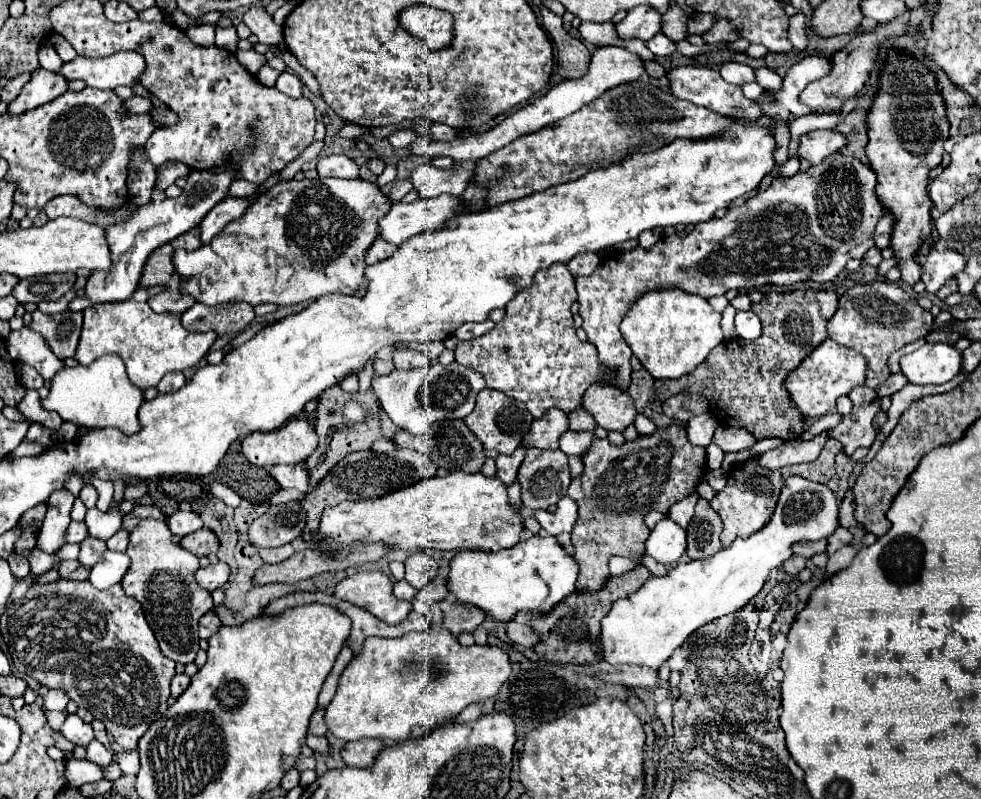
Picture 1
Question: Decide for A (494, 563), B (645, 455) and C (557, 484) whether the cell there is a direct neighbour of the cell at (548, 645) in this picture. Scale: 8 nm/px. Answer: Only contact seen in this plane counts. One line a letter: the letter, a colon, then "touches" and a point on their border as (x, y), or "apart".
A: touches (543, 613)
B: touches (594, 591)
C: apart

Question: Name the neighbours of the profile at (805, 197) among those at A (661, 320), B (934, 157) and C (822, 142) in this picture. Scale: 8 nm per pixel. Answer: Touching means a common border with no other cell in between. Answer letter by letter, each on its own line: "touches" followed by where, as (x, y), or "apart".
A: touches (641, 298)
B: touches (875, 186)
C: touches (826, 157)

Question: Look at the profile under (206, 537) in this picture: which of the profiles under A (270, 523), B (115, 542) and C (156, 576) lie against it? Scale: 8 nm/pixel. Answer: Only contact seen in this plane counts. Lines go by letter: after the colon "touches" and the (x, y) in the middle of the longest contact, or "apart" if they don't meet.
A: apart
B: apart
C: touches (189, 551)

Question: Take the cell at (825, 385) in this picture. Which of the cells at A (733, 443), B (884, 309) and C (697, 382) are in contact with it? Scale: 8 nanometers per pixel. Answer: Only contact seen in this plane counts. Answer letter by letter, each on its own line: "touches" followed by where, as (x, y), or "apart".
A: apart
B: touches (855, 351)
C: touches (794, 369)

